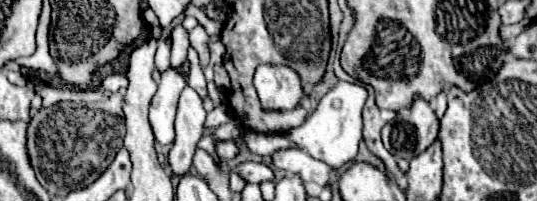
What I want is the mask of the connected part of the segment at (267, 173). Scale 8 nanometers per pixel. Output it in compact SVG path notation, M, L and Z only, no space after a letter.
M245 162L245 164L239 164L235 168L247 182L255 182L255 184L261 184L265 180L269 182L275 182L275 174L269 166L261 164L261 162Z

